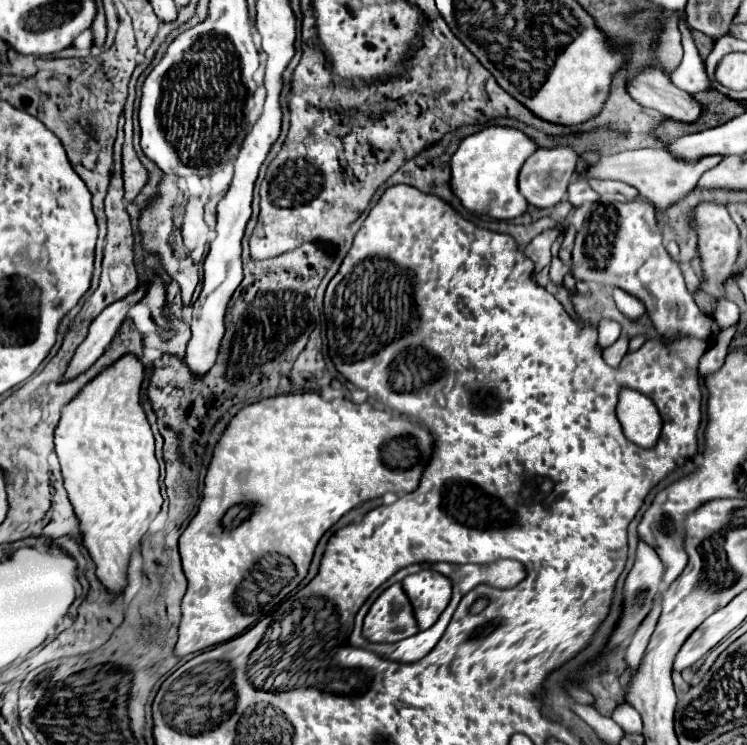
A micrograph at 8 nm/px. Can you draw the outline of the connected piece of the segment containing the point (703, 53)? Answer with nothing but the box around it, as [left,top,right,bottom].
[694,32,714,60]

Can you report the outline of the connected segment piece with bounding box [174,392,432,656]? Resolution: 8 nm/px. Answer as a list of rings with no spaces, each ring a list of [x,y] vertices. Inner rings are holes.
[[[300,392],[300,394],[284,394],[284,396],[264,398],[260,402],[248,404],[242,410],[238,410],[236,416],[232,416],[232,420],[228,422],[226,430],[222,432],[222,436],[214,448],[214,454],[212,454],[212,460],[208,464],[208,472],[204,478],[200,508],[180,536],[180,556],[182,556],[184,574],[188,578],[188,590],[182,600],[182,622],[180,622],[178,642],[174,646],[174,654],[186,656],[192,652],[212,648],[216,644],[222,644],[222,642],[228,642],[228,640],[240,636],[246,628],[256,624],[258,618],[262,618],[266,612],[270,612],[274,606],[278,606],[306,578],[318,540],[324,536],[324,532],[332,524],[336,524],[340,520],[342,514],[352,510],[358,502],[378,498],[386,492],[394,492],[394,494],[412,492],[420,482],[420,474],[428,462],[430,454],[432,454],[432,436],[424,426],[420,426],[420,424],[412,426],[410,420],[396,418],[390,412],[376,410],[376,408],[372,408],[370,402],[354,404],[344,398],[324,400],[316,392]]]

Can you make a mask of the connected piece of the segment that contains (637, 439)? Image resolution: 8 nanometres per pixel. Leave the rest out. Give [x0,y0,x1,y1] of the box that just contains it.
[616,388,663,448]

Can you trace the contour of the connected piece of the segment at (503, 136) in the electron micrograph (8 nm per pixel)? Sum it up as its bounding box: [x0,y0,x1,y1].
[452,126,538,220]

